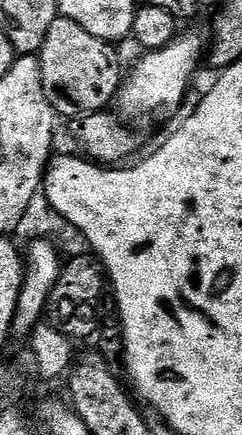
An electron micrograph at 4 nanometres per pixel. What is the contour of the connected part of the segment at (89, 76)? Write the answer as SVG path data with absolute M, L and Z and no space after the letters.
M57 18L45 34L42 50L37 54L43 79L45 98L60 117L78 118L92 112L102 112L107 103L118 97L121 87L121 69L115 49L101 38L93 38L89 30L81 30L77 22Z

